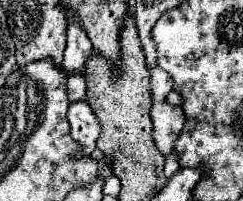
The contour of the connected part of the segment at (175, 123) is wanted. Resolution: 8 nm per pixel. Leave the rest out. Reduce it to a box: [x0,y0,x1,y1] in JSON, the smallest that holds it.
[150,102,186,156]

